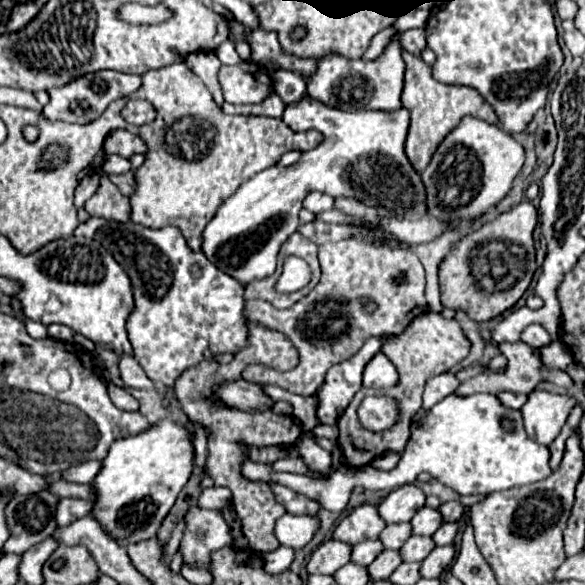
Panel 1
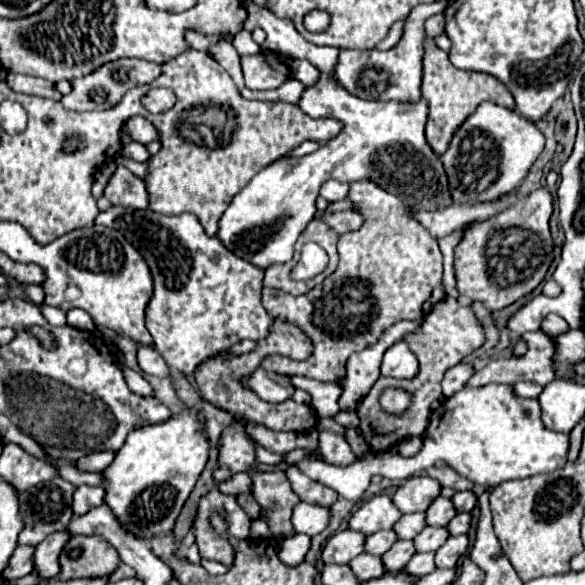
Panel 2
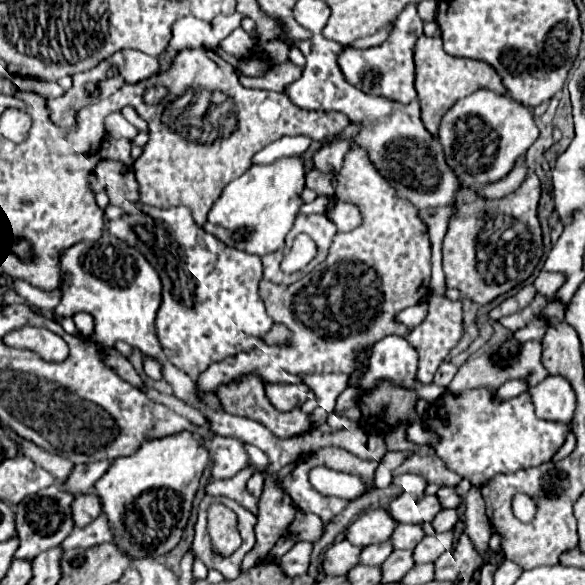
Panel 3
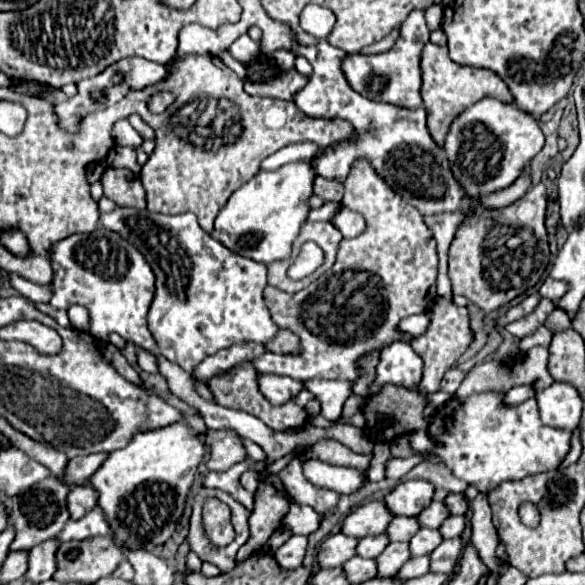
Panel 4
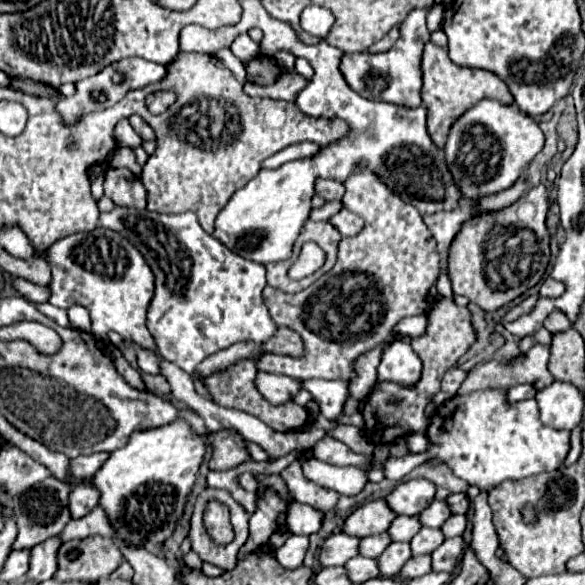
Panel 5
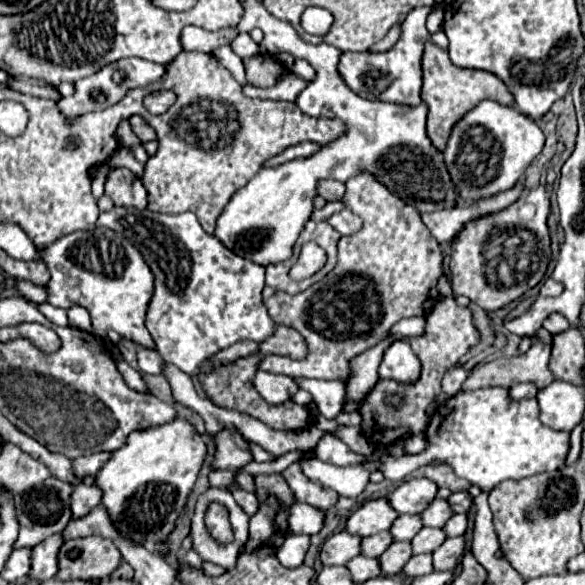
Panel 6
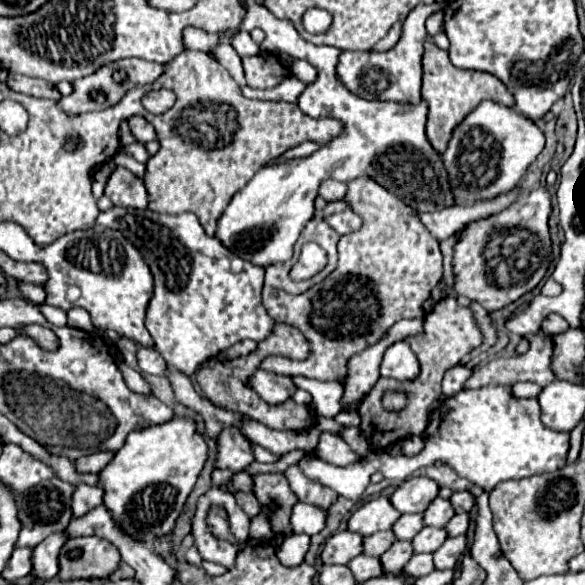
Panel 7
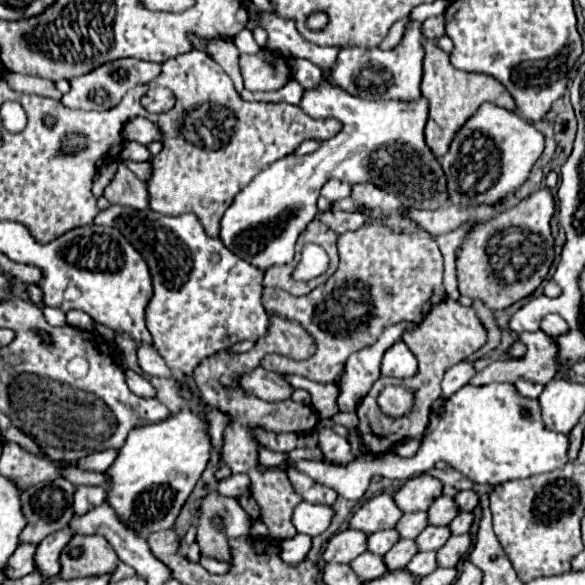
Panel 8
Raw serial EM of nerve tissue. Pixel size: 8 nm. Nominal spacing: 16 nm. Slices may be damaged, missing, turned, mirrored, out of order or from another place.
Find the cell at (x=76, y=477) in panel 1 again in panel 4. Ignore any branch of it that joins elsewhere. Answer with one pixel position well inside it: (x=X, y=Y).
(x=80, y=469)

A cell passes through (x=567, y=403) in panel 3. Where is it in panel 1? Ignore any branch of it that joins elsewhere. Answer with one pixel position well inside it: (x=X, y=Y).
(x=545, y=414)

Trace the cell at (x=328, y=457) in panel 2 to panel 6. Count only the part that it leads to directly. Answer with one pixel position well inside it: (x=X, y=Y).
(x=331, y=450)

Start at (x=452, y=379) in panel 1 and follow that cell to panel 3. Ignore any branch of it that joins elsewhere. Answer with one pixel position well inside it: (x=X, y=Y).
(x=445, y=374)

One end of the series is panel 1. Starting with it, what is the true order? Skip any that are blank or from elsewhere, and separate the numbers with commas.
1, 8, 2, 7, 6, 5, 4, 3

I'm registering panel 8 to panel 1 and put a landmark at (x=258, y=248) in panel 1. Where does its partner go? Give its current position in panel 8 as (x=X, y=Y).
(x=277, y=236)

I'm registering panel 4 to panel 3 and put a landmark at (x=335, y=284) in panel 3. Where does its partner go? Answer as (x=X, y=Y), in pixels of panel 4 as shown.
(x=341, y=291)

